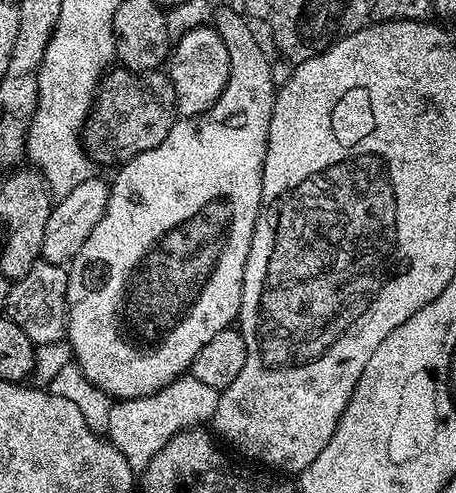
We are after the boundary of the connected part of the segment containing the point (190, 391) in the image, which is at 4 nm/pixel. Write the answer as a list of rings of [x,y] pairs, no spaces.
[[[190,373],[173,380],[157,393],[137,397],[136,399],[121,399],[112,402],[111,412],[107,415],[107,431],[112,443],[120,449],[127,447],[164,447],[174,437],[176,431],[186,431],[196,426],[199,420],[199,394],[201,388]]]

